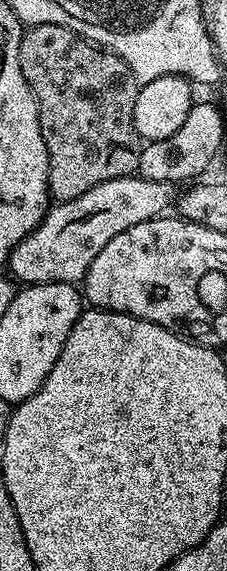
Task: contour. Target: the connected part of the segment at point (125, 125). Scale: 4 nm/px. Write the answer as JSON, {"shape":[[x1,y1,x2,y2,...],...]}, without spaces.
{"shape":[[37,24,24,31,19,43,21,74,25,74,39,107,41,138,47,147,47,191,55,202,72,200,101,182,138,173,143,144,133,126,133,102,141,87,129,66,117,54,84,40,56,24]]}

